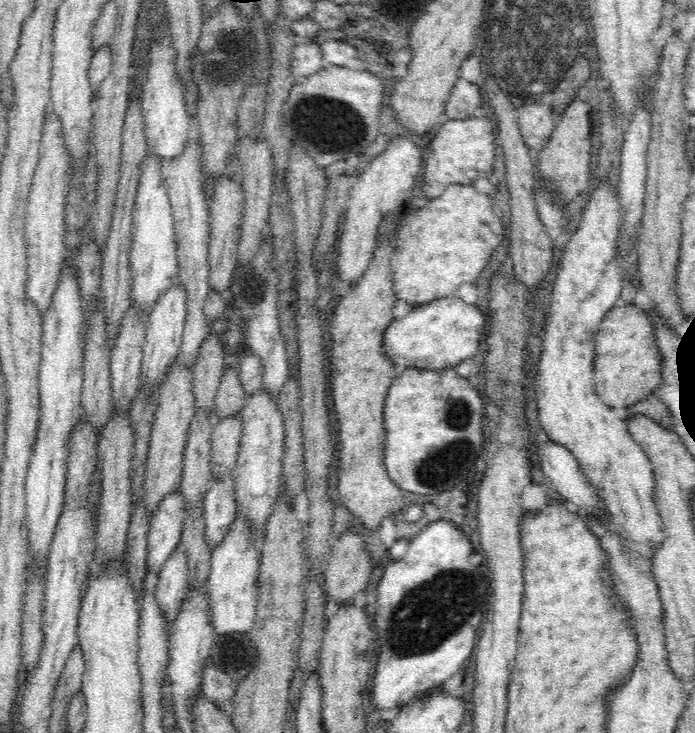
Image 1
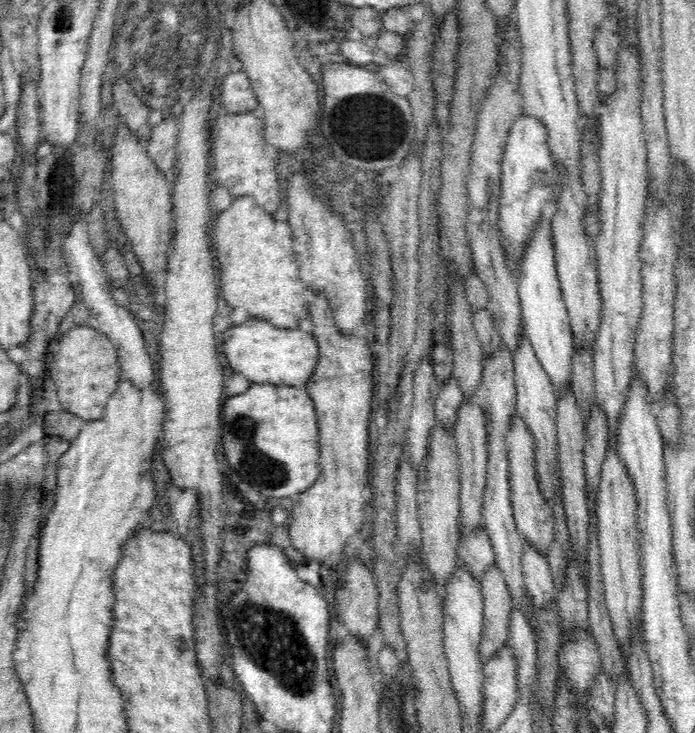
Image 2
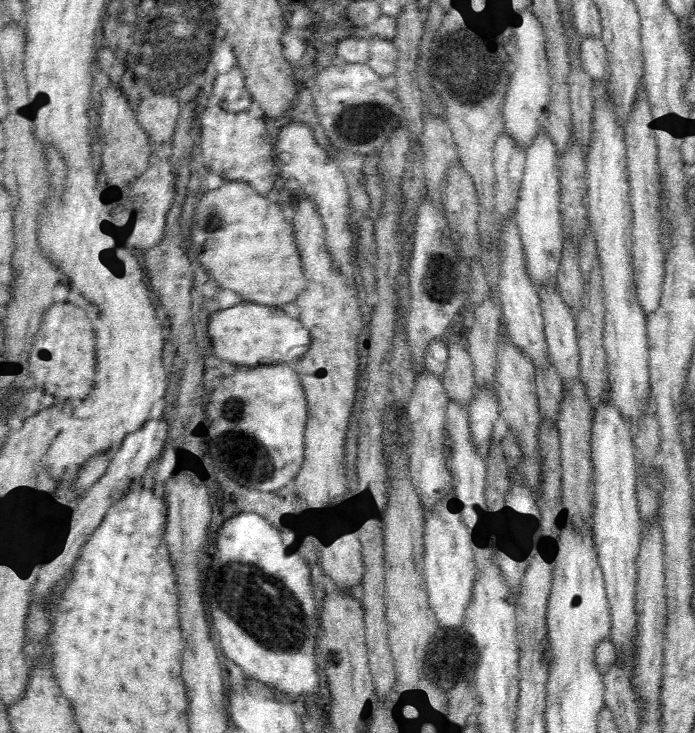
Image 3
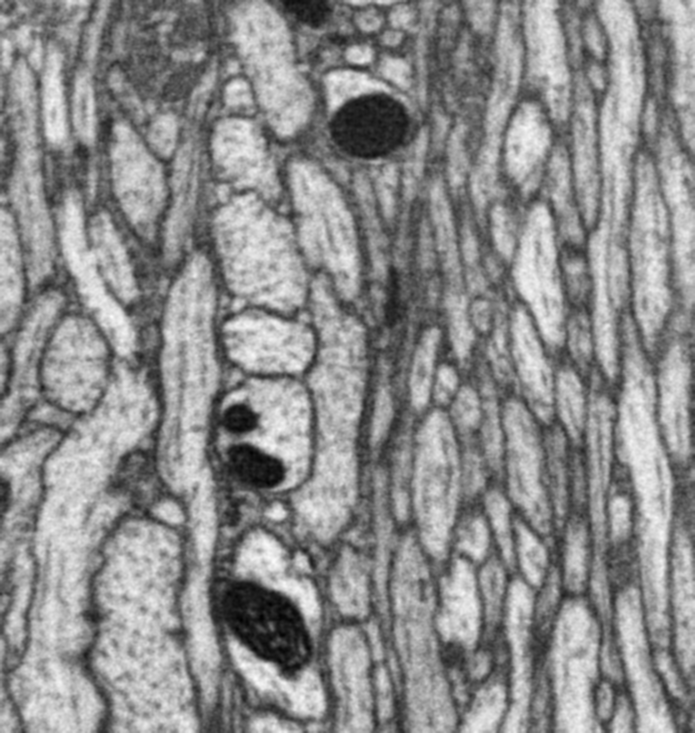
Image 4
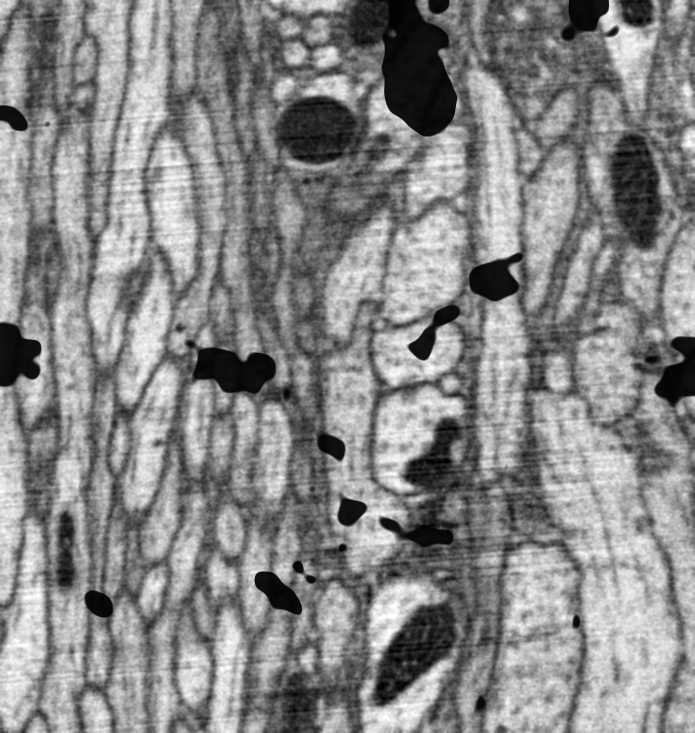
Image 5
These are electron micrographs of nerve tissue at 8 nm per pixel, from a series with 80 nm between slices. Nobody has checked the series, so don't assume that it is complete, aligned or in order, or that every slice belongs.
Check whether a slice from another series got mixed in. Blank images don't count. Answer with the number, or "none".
none

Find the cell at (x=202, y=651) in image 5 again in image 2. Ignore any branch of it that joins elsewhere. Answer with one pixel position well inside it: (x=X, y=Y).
(x=499, y=680)

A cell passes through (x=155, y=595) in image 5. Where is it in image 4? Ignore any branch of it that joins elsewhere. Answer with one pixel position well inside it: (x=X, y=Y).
(x=532, y=551)

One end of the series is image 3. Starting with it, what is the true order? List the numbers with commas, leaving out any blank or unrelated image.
3, 1, 4, 2, 5

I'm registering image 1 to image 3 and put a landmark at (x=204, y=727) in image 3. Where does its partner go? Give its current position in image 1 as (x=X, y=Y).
(x=494, y=722)

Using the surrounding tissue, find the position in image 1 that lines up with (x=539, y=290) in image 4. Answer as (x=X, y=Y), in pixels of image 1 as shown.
(x=151, y=286)

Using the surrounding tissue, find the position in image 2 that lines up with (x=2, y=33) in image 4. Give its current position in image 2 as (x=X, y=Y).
(x=5, y=41)

